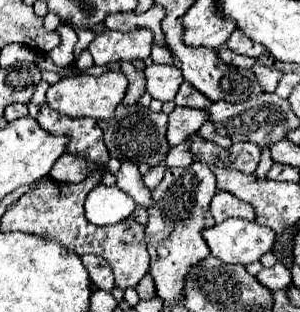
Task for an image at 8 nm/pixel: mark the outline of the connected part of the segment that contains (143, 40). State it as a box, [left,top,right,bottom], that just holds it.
[89,29,153,67]

